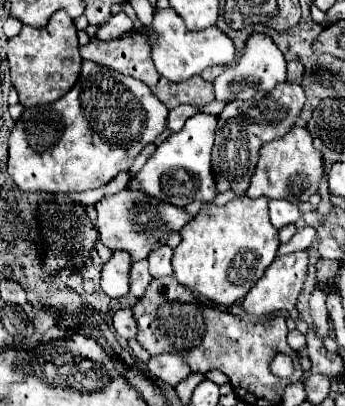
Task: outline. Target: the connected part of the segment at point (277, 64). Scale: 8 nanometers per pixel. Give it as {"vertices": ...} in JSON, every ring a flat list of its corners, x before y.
{"vertices":[[251,33,239,61,213,81,215,99,229,103,233,99,251,99,251,95,259,93,259,91,271,91,271,87,277,87,279,83,283,83,287,79,285,65,287,63,283,59,283,53,279,51,279,47,273,43,273,39,269,35]]}

